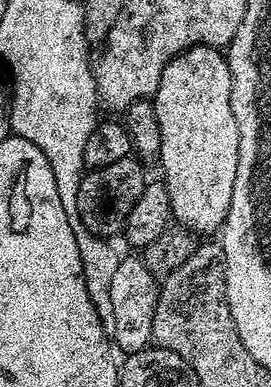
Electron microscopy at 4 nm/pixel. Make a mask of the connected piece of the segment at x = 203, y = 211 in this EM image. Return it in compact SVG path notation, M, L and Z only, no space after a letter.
M192 46L178 54L157 75L158 91L152 95L156 120L162 136L162 166L166 169L164 183L170 191L173 217L187 221L191 228L221 231L232 204L232 190L236 188L236 168L240 156L240 132L232 112L232 76L226 55L213 46Z

